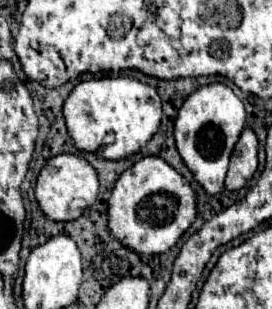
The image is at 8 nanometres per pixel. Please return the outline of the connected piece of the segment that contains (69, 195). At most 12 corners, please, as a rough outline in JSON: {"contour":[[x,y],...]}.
{"contour":[[63,153],[37,177],[51,221],[73,221],[97,201],[97,171]]}

